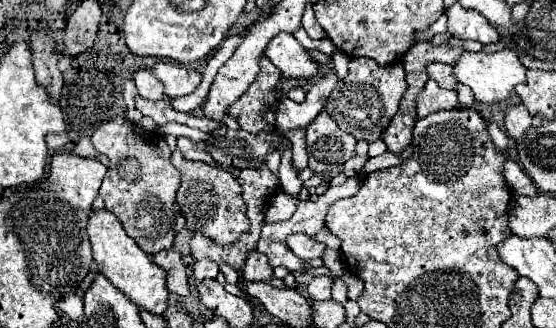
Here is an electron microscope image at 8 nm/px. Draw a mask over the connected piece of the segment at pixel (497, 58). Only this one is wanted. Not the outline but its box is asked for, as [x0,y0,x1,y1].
[452,48,526,104]

